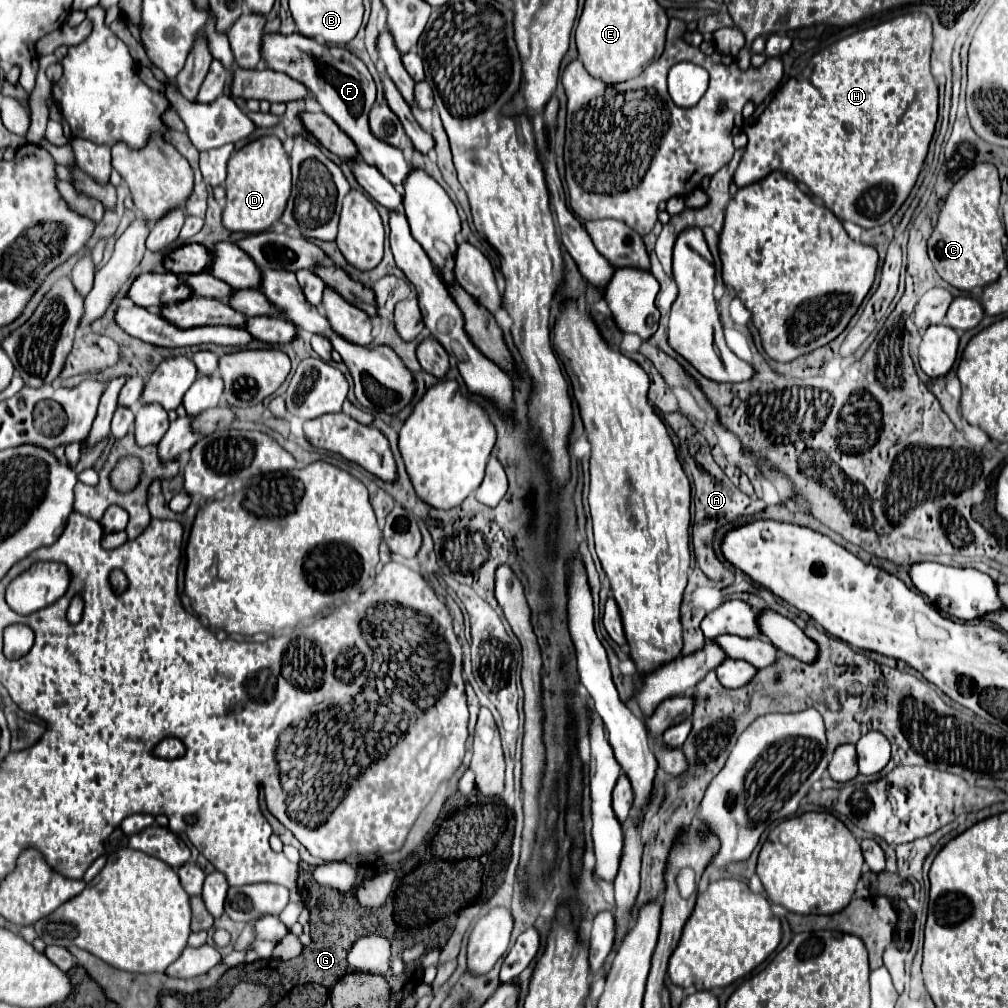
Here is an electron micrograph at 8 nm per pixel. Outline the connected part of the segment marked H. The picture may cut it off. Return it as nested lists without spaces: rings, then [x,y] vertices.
[[[908,13],[908,15],[900,15],[892,21],[880,23],[876,27],[870,27],[866,31],[858,31],[850,37],[844,37],[844,39],[832,43],[830,47],[822,49],[820,53],[816,53],[812,73],[810,75],[806,73],[800,79],[790,79],[788,83],[784,83],[776,91],[768,109],[758,117],[758,121],[746,127],[748,145],[746,145],[744,155],[740,159],[740,165],[734,173],[734,183],[738,187],[746,187],[750,183],[756,183],[756,181],[764,179],[772,171],[782,171],[782,173],[792,171],[792,175],[798,181],[806,183],[808,189],[816,197],[820,197],[824,201],[824,205],[836,217],[840,217],[842,221],[852,221],[860,227],[864,227],[864,229],[888,223],[894,217],[894,213],[900,209],[900,205],[906,201],[912,187],[916,185],[916,179],[918,179],[918,175],[924,167],[924,159],[928,155],[928,145],[932,141],[934,127],[936,127],[936,121],[938,121],[938,85],[936,85],[936,81],[932,79],[932,73],[930,73],[930,51],[932,51],[932,21],[930,21],[930,17],[926,13],[914,13],[914,15]]]

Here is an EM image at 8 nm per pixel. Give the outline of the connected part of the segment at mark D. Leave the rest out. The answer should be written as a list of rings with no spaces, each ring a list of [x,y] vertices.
[[[274,135],[258,137],[238,149],[228,161],[226,187],[226,209],[222,215],[224,227],[242,233],[266,231],[274,221],[280,219],[286,201],[290,197],[290,159],[282,143]]]

